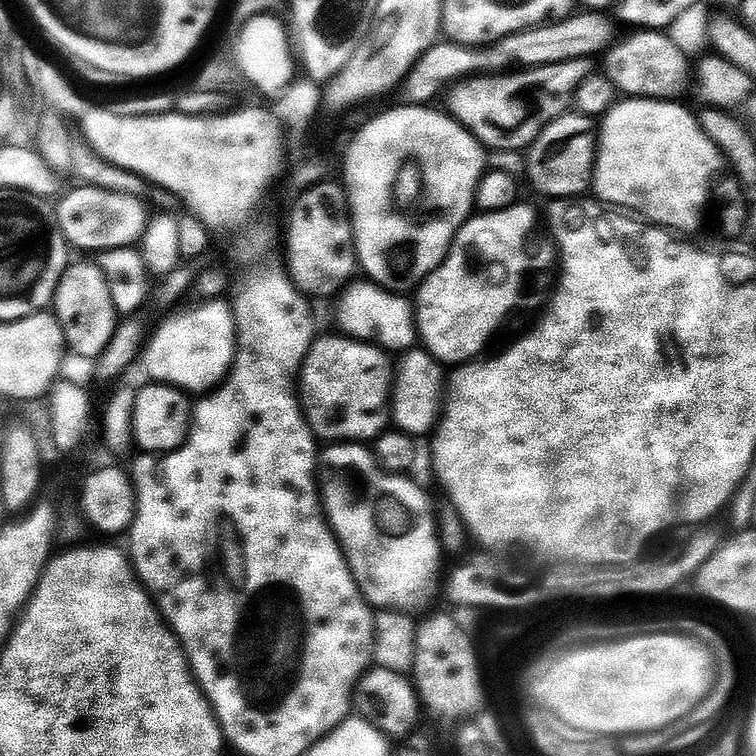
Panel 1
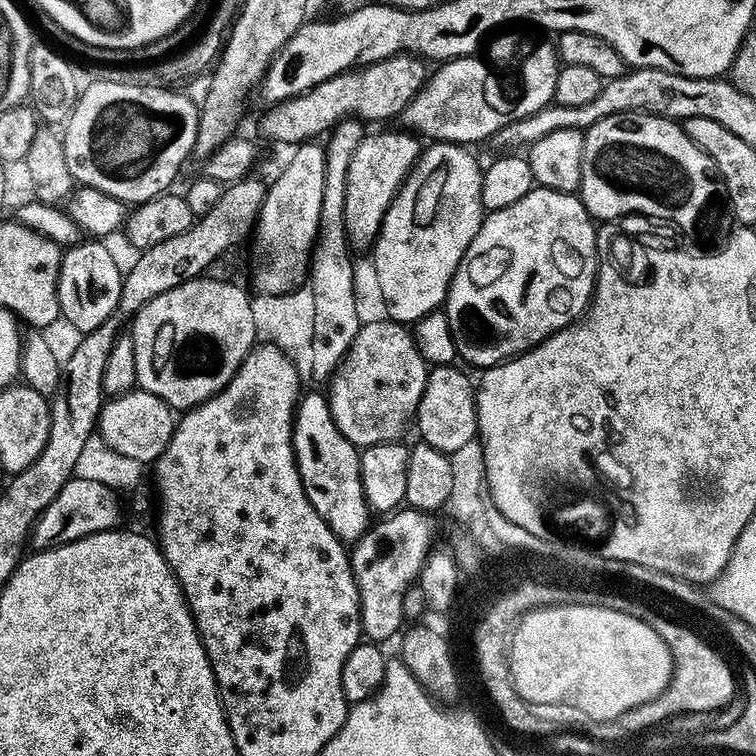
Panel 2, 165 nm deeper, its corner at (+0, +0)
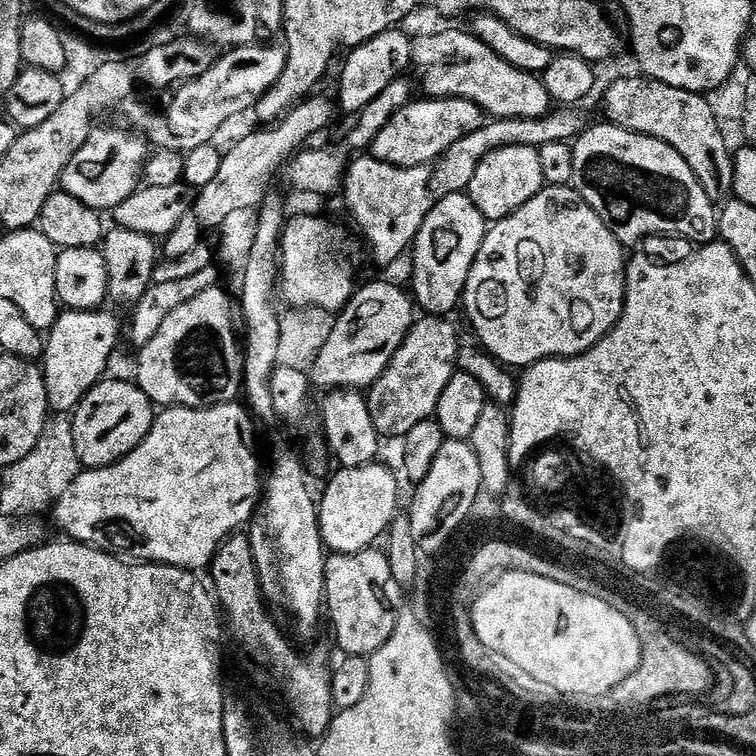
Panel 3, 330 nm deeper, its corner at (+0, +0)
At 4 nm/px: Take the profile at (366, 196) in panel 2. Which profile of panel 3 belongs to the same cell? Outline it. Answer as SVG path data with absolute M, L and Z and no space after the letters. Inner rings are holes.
M416 98L404 108L399 108L386 122L370 145L371 155L377 160L384 160L399 168L422 166L439 158L454 142L466 138L466 134L474 134L486 123L484 109L472 100L455 98Z

